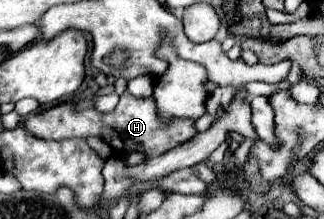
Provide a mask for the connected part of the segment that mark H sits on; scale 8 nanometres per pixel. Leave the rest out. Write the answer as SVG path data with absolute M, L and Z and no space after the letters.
M123 93L119 99L119 105L111 113L99 113L95 107L77 111L77 103L67 101L59 103L53 109L47 109L43 113L31 115L23 121L29 133L43 139L67 139L67 137L99 137L107 141L107 145L117 155L129 155L129 153L143 153L145 161L151 157L159 157L159 153L167 153L167 149L181 145L197 135L195 121L189 119L175 119L175 121L163 121L159 117L159 111L155 109L155 97L133 97L131 93Z

